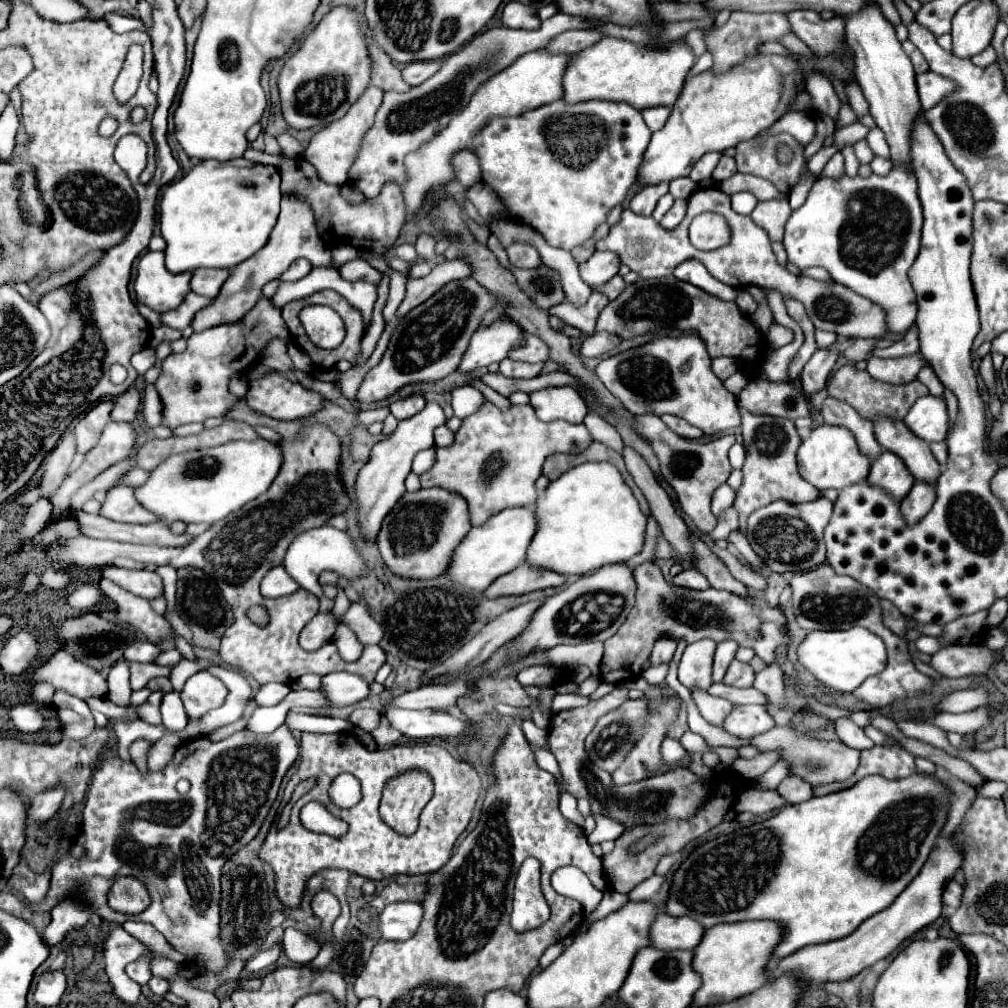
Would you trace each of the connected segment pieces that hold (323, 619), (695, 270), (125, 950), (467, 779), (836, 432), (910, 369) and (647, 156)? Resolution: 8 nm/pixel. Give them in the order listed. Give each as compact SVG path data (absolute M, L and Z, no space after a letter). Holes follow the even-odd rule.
M327 612L327 614L317 614L303 630L301 630L301 636L299 636L299 644L313 652L317 648L321 648L323 644L327 644L331 638L333 638L333 632L335 632L335 620L333 616Z
M687 260L687 262L681 262L673 276L677 280L683 280L683 282L691 282L693 286L699 286L703 290L707 290L709 294L715 294L717 298L723 298L723 300L735 300L735 288L719 282L717 278L711 278L711 274L707 272L707 268L703 264L699 264L697 260Z
M121 926L119 930L111 930L103 940L103 954L105 954L105 970L113 990L121 990L123 1002L139 1002L141 986L127 978L125 966L147 956L149 950Z
M351 730L337 732L337 734L301 734L301 764L297 774L285 788L283 804L289 802L295 786L307 778L315 778L317 784L300 798L291 810L291 820L285 828L271 826L265 844L259 852L259 858L269 862L275 870L275 892L283 906L297 908L305 890L305 882L311 874L319 872L321 868L343 868L353 874L359 874L369 880L383 880L395 874L429 874L439 870L449 858L451 850L459 838L459 834L467 828L475 802L481 794L481 778L473 766L467 762L455 760L443 746L437 744L417 744L417 746L393 746L381 750L365 750L357 736ZM419 768L431 774L435 784L435 794L431 802L423 808L419 818L419 828L413 836L399 836L389 826L383 824L379 818L379 800L383 784L403 772ZM339 772L349 772L359 778L363 786L363 798L357 806L349 810L335 808L327 796L327 788L331 780ZM310 801L321 802L333 816L345 820L349 824L349 832L341 838L309 832L303 828L299 814L301 808Z
M823 424L823 426L815 428L809 434L809 438L805 438L801 442L799 452L797 452L797 464L799 464L799 474L803 476L803 480L807 480L815 488L819 488L819 490L829 490L829 488L843 490L847 486L863 482L867 478L871 460L863 458L863 454L859 454L857 442L855 442L851 432L843 430L841 426Z
M903 356L903 358L875 358L867 360L867 372L873 378L885 380L889 384L903 384L917 378L917 356Z
M851 52L845 58L819 58L817 62L801 58L795 62L787 56L759 54L747 58L743 66L723 74L711 74L709 70L687 78L679 100L675 102L669 120L657 132L653 132L651 142L643 154L643 162L637 172L637 182L645 186L671 182L681 176L689 176L691 166L707 152L723 152L737 146L739 142L755 138L761 130L769 128L787 112L787 102L791 94L805 84L805 70L815 68L823 74L831 74L839 80L847 80L849 70L853 70Z

